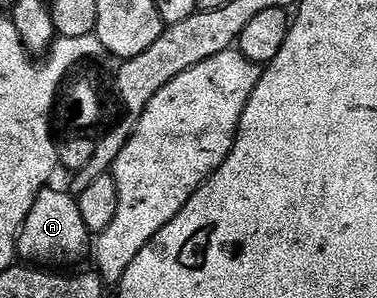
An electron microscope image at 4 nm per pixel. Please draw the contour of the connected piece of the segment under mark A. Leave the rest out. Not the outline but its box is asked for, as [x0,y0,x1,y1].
[17,189,93,268]

